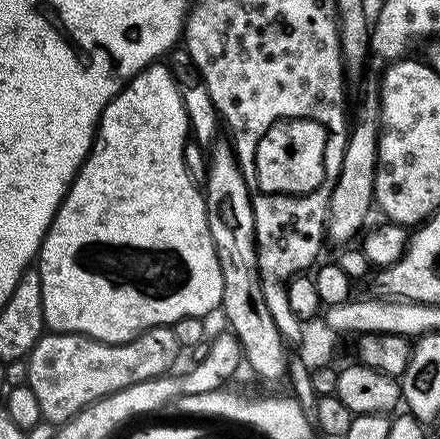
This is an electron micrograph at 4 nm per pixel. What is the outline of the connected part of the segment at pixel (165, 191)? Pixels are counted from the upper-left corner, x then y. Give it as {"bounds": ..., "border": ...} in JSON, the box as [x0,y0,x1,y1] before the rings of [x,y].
{"bounds":[36,62,222,344],"border":[[[155,62],[139,72],[126,87],[106,105],[102,118],[98,121],[90,155],[78,169],[73,184],[62,199],[62,207],[54,217],[50,231],[36,257],[36,271],[42,282],[42,309],[46,319],[46,328],[54,334],[73,334],[88,336],[91,340],[99,340],[105,344],[127,344],[135,340],[142,332],[155,326],[172,326],[185,316],[209,317],[210,311],[217,309],[222,302],[222,267],[218,261],[218,249],[214,247],[214,239],[210,233],[210,223],[206,221],[206,197],[194,185],[190,172],[186,169],[186,134],[188,138],[188,119],[183,93],[174,76],[165,68],[165,63]]]}

